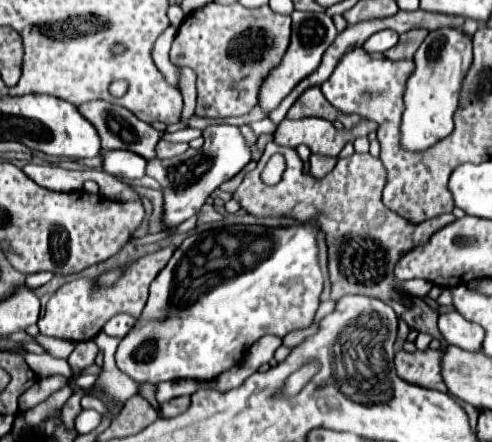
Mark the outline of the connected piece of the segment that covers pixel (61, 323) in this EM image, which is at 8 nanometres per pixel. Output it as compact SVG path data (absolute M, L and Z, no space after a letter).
M167 246L155 254L129 262L121 280L117 280L117 284L111 288L93 286L93 278L77 278L65 286L61 286L55 292L55 296L47 302L45 316L37 322L41 334L71 340L71 342L85 342L85 340L93 340L97 336L97 332L101 332L101 328L107 324L107 320L111 320L117 314L129 314L137 320L141 316L141 310L145 308L149 284L161 272L161 268L169 262L173 252L175 252L175 248Z

